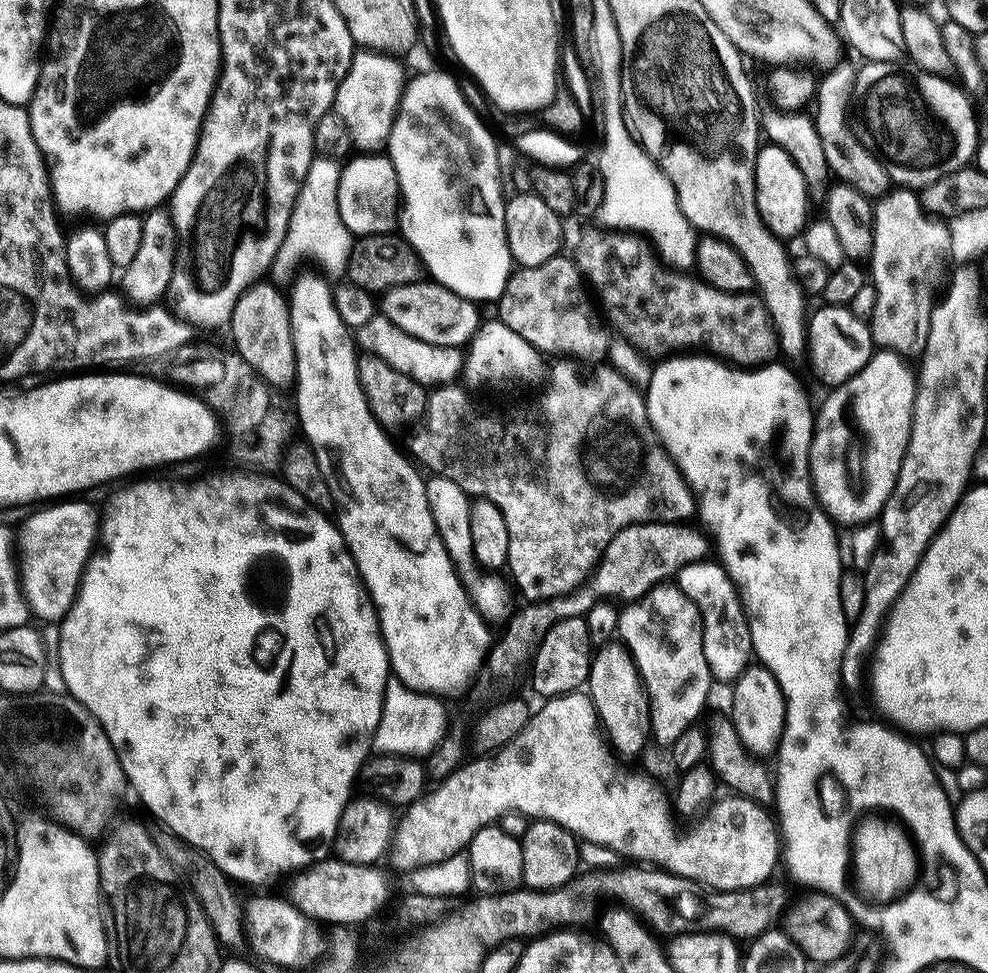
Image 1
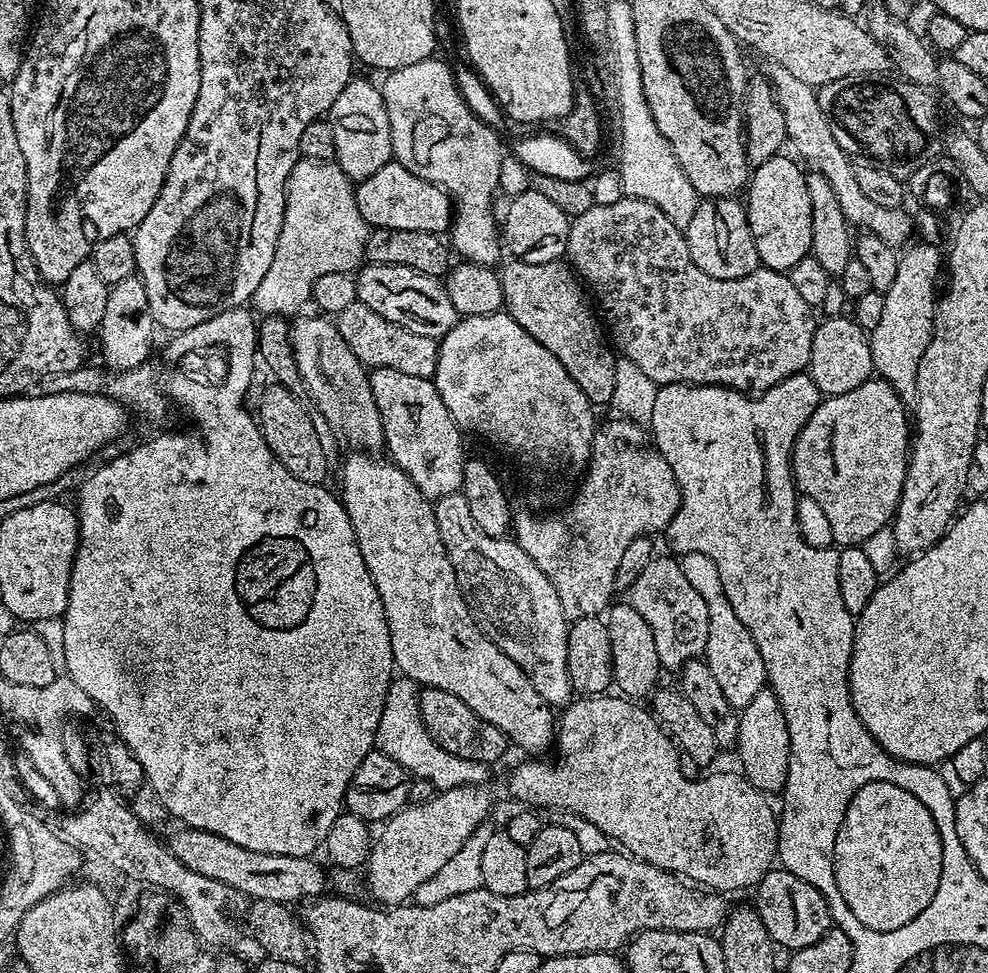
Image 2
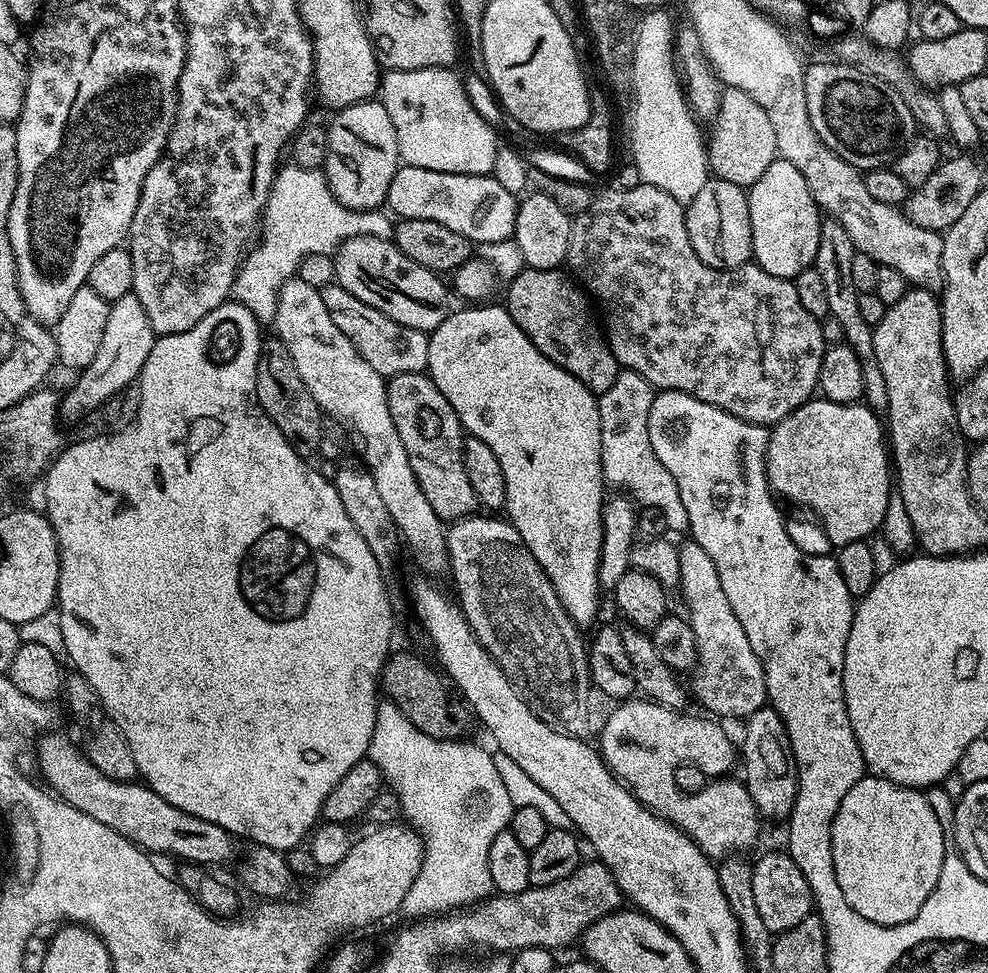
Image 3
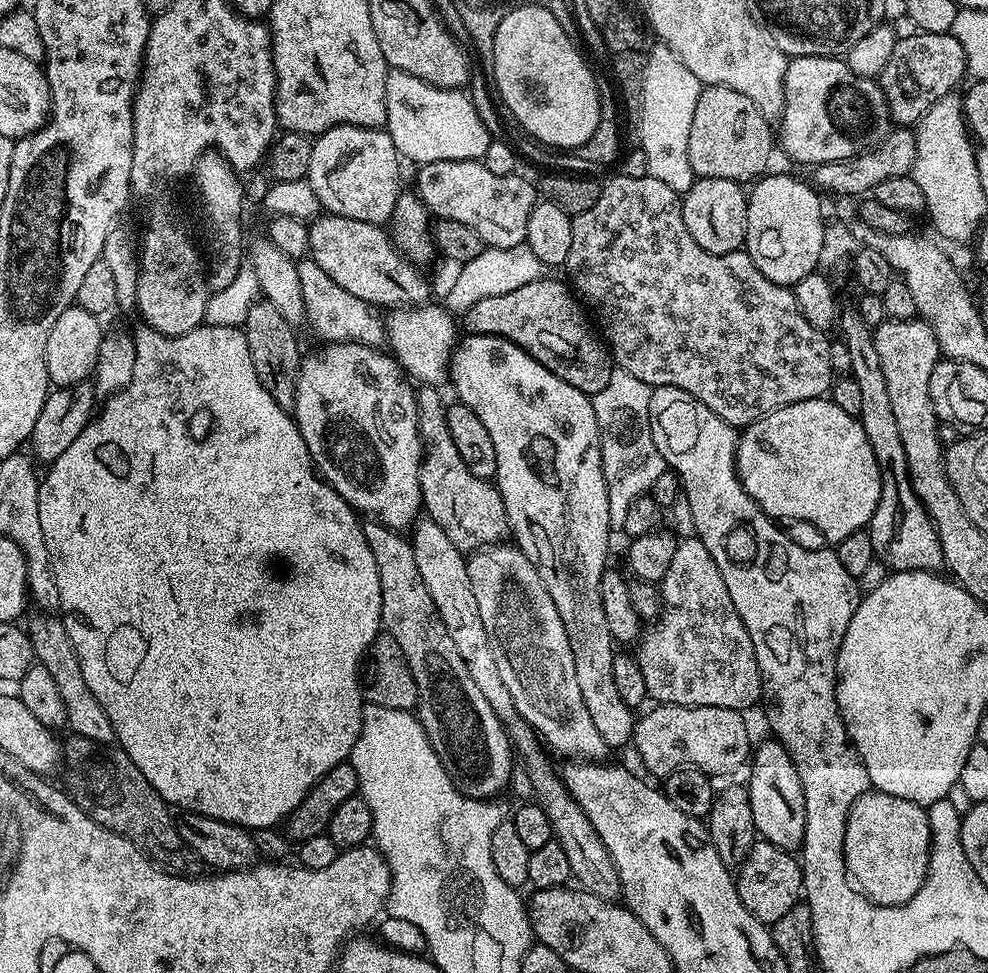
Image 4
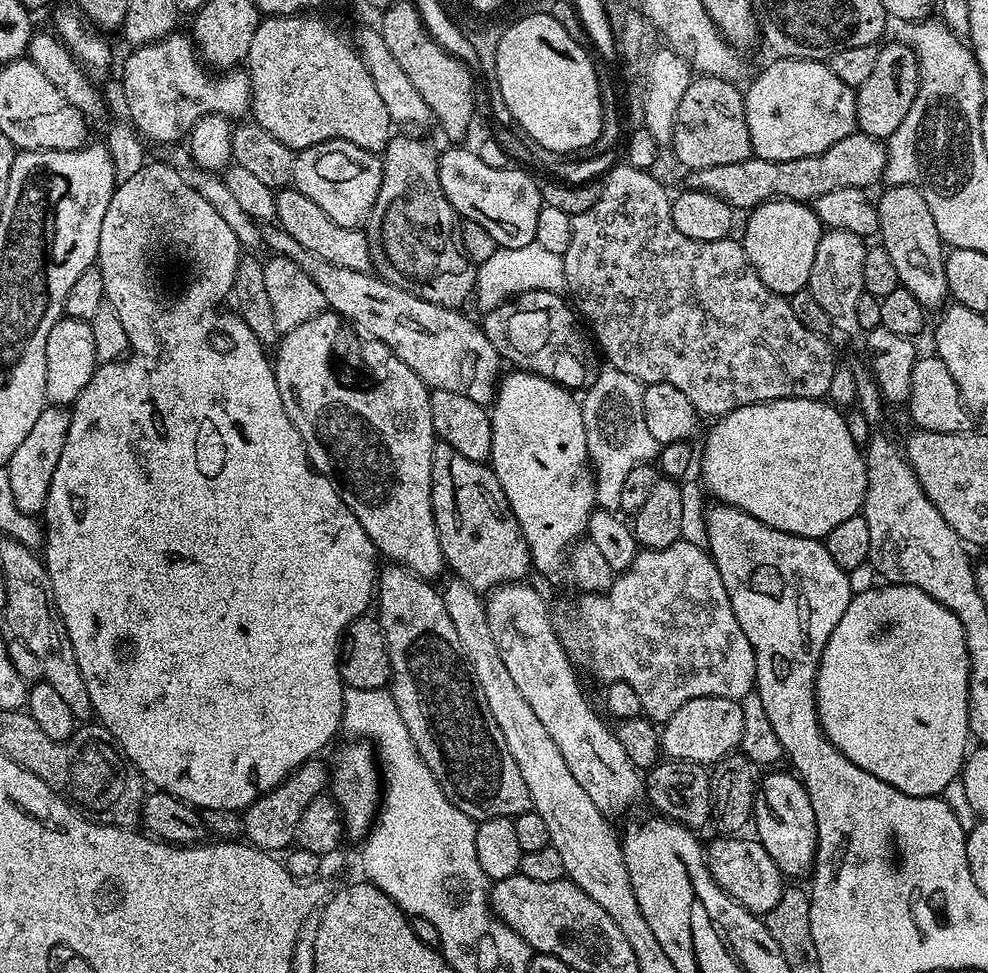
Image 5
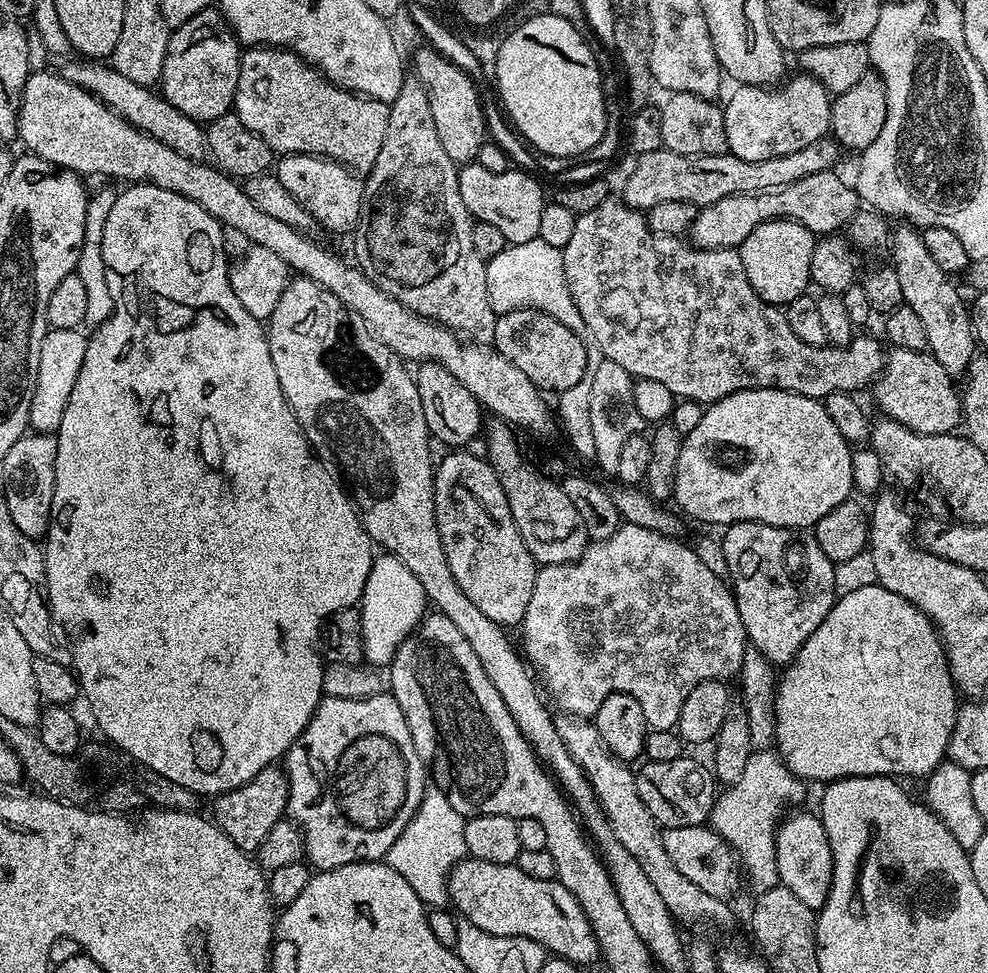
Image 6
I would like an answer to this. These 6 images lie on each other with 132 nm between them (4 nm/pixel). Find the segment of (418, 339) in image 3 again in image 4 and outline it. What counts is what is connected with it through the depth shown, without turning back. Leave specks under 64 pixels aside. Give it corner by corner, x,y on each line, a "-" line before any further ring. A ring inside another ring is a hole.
304,258
297,263
298,286
302,286
302,302
304,303
303,319
308,320
310,327
314,328
321,341
347,342
349,344
364,344
367,348
376,350
385,343
383,319
375,316
373,307
364,300
354,298
350,290
342,290
322,266
318,266
310,258

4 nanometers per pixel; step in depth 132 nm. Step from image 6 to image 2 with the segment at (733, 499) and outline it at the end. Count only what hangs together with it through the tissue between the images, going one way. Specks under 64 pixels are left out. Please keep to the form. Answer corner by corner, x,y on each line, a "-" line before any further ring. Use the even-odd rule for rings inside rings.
879,378
867,380
850,394
838,394
821,399
810,414
806,426
796,434
790,457
790,476
796,481
801,497
809,496
824,515
832,531
833,545
861,546
870,534
891,525
902,494
910,455
910,416
904,413
905,401
888,383

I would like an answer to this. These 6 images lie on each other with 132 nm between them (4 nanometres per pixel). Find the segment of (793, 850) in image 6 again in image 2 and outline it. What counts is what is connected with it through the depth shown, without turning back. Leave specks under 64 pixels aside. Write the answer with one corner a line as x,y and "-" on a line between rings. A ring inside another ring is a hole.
771,690
754,694
753,700
745,708
739,709
739,713
738,738
734,745
735,751
740,751
739,771
755,786
757,792
779,793
790,766
790,734
786,714
782,714
782,706

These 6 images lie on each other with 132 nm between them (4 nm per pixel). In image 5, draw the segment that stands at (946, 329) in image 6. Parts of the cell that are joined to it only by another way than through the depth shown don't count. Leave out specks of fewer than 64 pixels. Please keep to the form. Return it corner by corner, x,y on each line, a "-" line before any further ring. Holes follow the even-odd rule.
895,184
885,189
876,200
881,247
893,259
901,287
913,294
926,310
939,309
949,297
944,260
946,248
930,213
930,206
916,187

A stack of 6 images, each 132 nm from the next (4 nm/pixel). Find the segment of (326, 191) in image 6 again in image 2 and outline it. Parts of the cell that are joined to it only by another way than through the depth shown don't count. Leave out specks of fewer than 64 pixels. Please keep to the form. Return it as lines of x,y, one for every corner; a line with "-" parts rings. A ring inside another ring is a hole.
352,79
342,94
334,98
330,119
334,126
335,162
351,181
370,178
374,170
382,170
393,159
390,118
386,114
384,93
377,85
375,88
368,80

